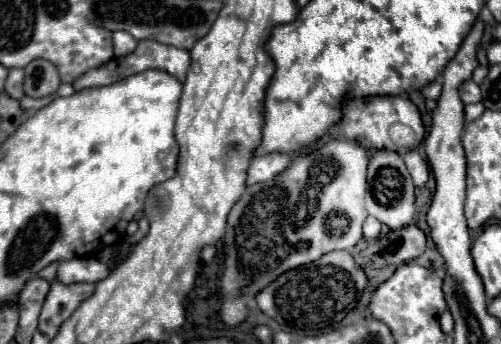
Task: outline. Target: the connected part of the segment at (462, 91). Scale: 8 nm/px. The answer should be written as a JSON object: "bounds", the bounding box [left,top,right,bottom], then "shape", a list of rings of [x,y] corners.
{"bounds":[459,80,481,104],"shape":[[[467,80],[467,82],[463,82],[461,88],[459,88],[459,98],[461,98],[465,104],[477,102],[475,98],[481,98],[481,90],[479,90],[479,86],[477,86],[473,80]]]}

